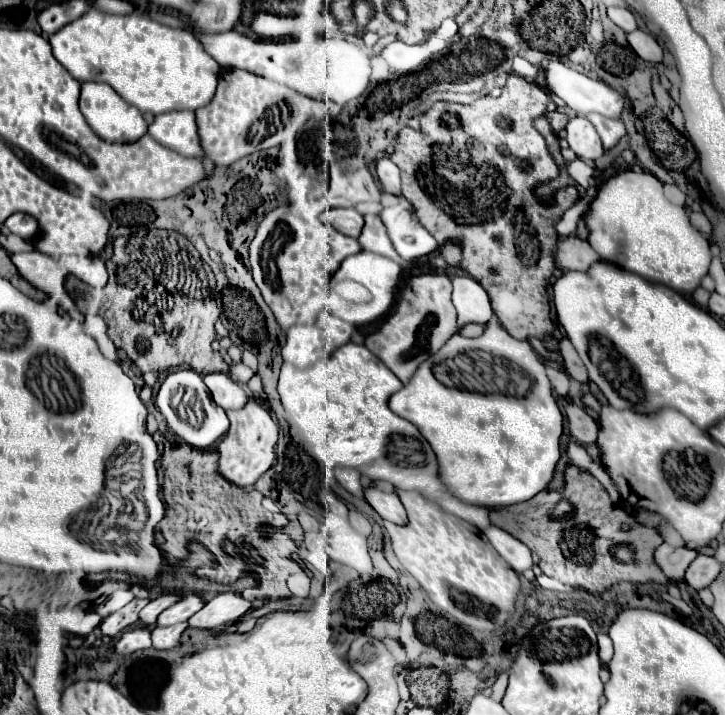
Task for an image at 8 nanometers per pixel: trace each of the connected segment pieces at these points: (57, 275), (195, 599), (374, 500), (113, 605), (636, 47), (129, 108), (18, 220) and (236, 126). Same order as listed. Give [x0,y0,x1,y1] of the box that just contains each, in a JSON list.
[[11,253,75,311],[157,593,205,627],[365,487,407,525],[97,589,135,617],[627,31,663,63],[79,83,147,143],[5,213,39,239],[195,69,335,167]]

